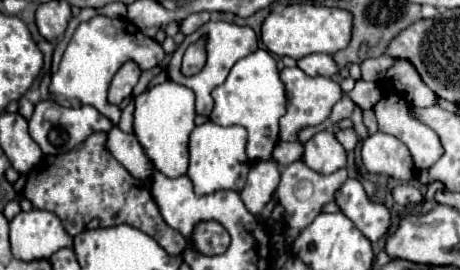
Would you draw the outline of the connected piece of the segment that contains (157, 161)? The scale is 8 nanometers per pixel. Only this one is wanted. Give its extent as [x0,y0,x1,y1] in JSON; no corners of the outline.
[133,80,195,178]

